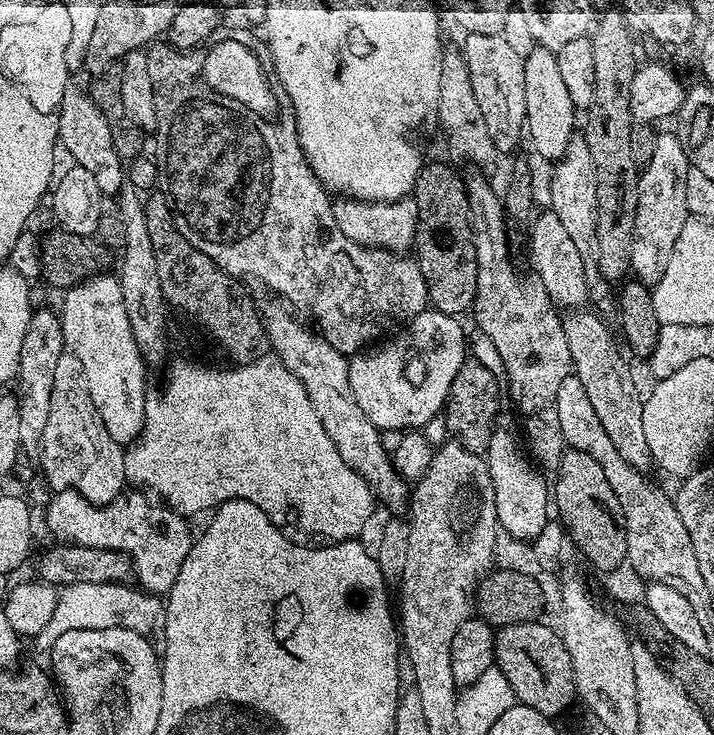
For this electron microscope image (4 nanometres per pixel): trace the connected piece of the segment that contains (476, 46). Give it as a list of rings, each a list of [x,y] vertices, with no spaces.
[[[467,33],[463,37],[462,53],[465,64],[469,67],[470,83],[474,88],[474,96],[478,98],[486,127],[490,130],[494,146],[501,154],[512,152],[526,136],[526,70],[524,57],[518,55],[503,34]]]

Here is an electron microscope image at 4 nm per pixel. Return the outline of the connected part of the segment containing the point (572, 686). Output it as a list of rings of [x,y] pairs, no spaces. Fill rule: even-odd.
[[[531,620],[501,627],[496,632],[494,664],[502,670],[502,674],[506,674],[506,682],[510,682],[519,703],[538,710],[546,717],[556,718],[559,712],[564,712],[572,703],[574,705],[577,703],[576,679],[574,666],[570,662],[570,650],[566,650],[563,635],[557,629],[555,632],[550,625],[544,623],[540,620]]]

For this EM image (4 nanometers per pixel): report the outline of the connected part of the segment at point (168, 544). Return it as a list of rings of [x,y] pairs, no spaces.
[[[144,490],[125,491],[108,504],[101,505],[86,502],[86,498],[82,498],[77,492],[56,492],[53,497],[48,504],[48,512],[56,516],[56,528],[64,535],[61,537],[67,538],[73,544],[124,553],[134,569],[134,580],[144,587],[145,593],[166,594],[172,589],[174,578],[178,578],[178,570],[182,570],[182,562],[186,562],[186,554],[190,554],[194,543],[194,532],[188,529],[189,521],[180,513]]]

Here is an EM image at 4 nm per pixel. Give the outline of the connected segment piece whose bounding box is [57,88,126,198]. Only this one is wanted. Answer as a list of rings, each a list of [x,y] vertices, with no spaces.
[[[74,89],[58,111],[57,137],[71,153],[77,167],[88,170],[94,177],[101,195],[119,195],[126,182],[126,168],[117,154],[108,122],[87,93]]]

